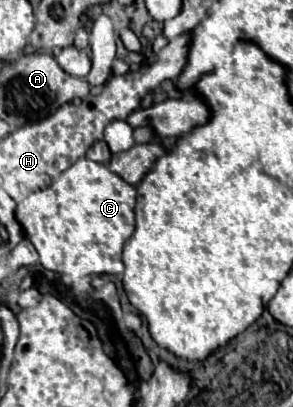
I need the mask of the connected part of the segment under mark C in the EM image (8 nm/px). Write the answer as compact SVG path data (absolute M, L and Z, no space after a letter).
M82 157L76 163L72 163L66 171L62 171L50 187L40 189L22 203L18 203L16 217L22 223L26 237L38 251L44 269L62 273L66 267L72 267L74 273L84 277L106 273L106 269L102 267L104 261L112 261L120 255L126 239L130 239L130 235L134 233L134 205L136 205L136 189L132 185L116 177L106 165Z

